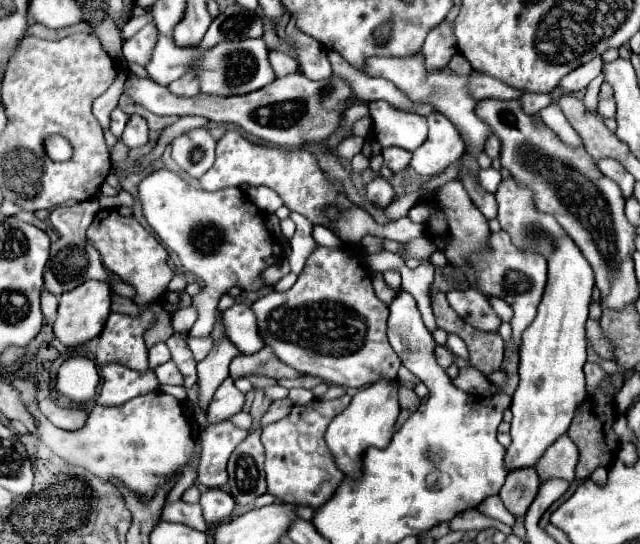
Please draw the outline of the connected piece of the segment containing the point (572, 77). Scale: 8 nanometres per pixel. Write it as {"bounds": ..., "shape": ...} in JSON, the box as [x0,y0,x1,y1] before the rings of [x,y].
{"bounds":[561,60,595,94],"shape":[[[595,60],[587,62],[585,66],[579,66],[575,68],[573,72],[569,72],[563,80],[561,80],[561,88],[567,92],[567,94],[575,94],[575,92],[581,92],[587,88],[587,84],[591,82],[593,78],[593,66],[595,66]]]}

